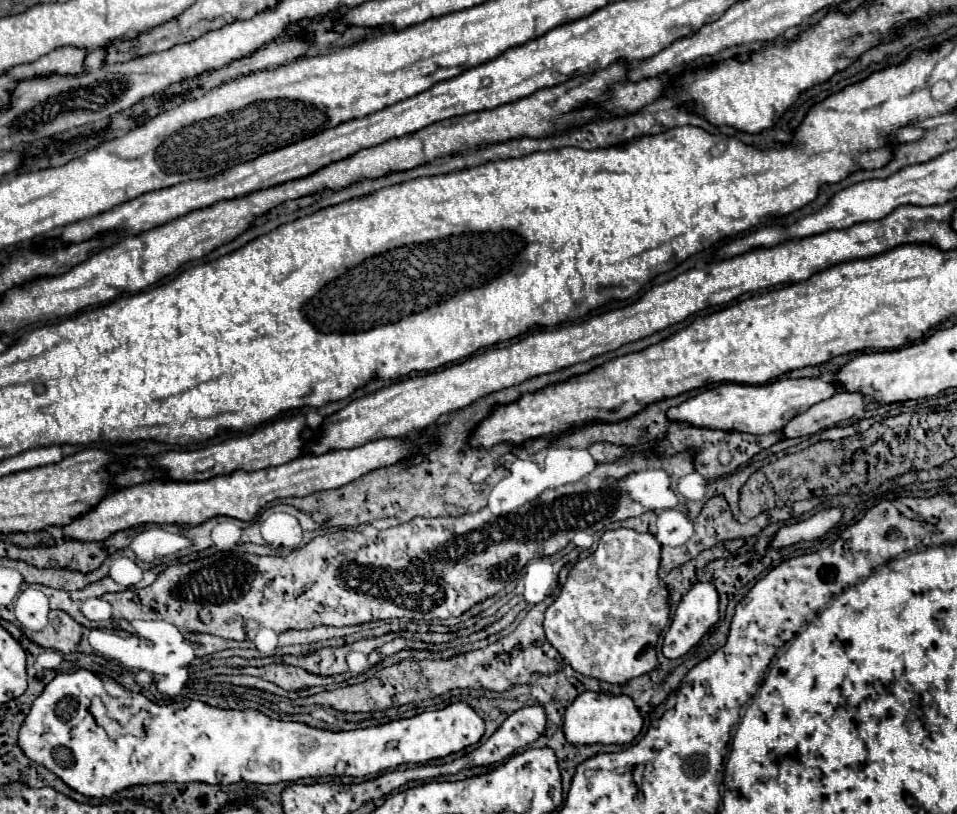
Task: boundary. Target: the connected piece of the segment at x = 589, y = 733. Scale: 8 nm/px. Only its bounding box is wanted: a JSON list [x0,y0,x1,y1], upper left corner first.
[564,691,642,747]

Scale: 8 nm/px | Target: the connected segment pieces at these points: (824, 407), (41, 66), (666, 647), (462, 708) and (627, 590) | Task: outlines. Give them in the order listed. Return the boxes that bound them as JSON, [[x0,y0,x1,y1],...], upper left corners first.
[[782,391,866,439],[10,47,86,75],[662,583,720,659],[18,669,484,797],[544,529,670,685]]

